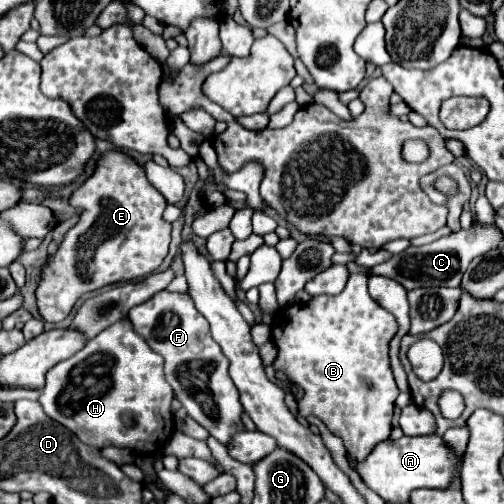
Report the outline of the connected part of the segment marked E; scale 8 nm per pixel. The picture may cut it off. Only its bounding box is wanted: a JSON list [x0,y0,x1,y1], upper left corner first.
[36,152,172,320]

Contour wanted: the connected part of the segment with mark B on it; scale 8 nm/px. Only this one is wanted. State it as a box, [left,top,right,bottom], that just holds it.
[272,272,398,460]

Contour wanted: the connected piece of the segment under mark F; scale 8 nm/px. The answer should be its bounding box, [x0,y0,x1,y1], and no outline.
[128,290,244,446]

